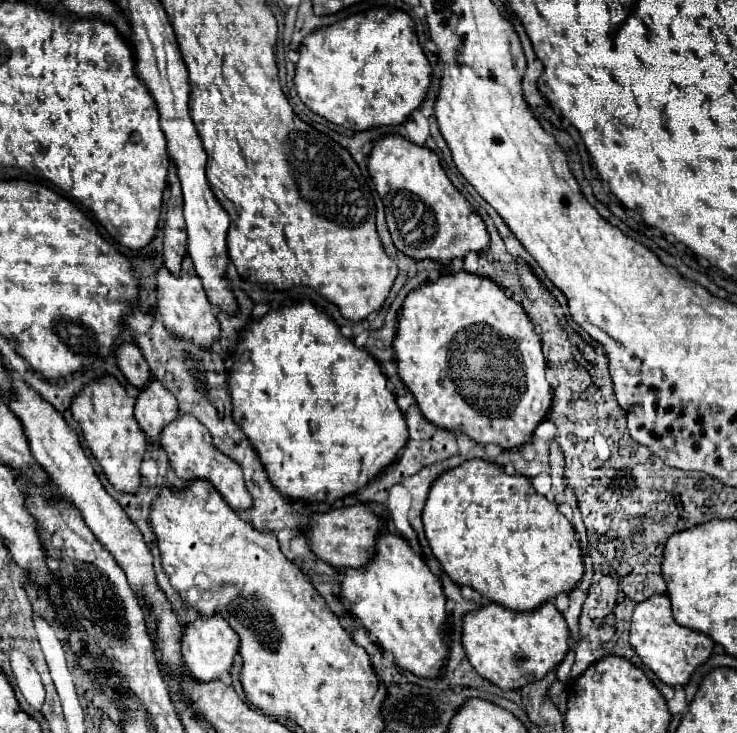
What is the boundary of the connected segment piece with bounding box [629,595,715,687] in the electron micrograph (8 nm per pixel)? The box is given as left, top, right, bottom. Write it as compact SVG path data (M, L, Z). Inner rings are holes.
M655 595L635 607L629 641L631 647L637 651L637 655L641 657L643 665L647 665L663 683L671 687L687 685L691 675L697 671L697 667L703 665L713 655L713 647L715 647L709 635L681 627L673 619L671 603L667 595Z

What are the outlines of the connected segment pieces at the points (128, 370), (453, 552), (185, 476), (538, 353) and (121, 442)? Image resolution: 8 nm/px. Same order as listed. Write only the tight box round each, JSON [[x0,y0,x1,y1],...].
[[117,343,153,391],[423,459,585,611],[161,415,253,511],[395,271,553,451],[71,377,147,493]]

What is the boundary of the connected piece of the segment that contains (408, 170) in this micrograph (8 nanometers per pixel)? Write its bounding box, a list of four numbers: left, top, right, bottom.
[369,135,489,265]

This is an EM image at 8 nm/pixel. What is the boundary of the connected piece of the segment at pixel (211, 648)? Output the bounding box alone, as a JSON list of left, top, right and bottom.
[181,615,239,681]

